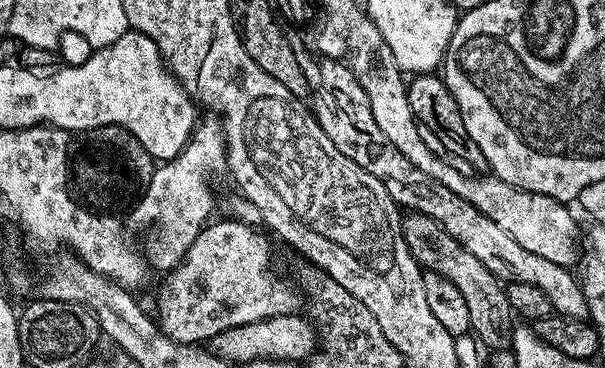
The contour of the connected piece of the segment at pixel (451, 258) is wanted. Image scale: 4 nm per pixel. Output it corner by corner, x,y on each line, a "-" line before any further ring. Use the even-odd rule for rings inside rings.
406,212
401,219
401,234
422,270
438,273
443,275
443,279
455,283
459,295
463,295
467,303
472,336
477,336
483,344
489,345
488,347
500,346
504,342
501,340
504,337
506,340
511,329
511,310
505,294
506,286
493,277
491,271
487,271
487,267
483,267
483,263
479,263
479,259
475,259
471,251
467,251
467,247
451,239
451,235
447,235
447,231
443,231
443,227
427,215

